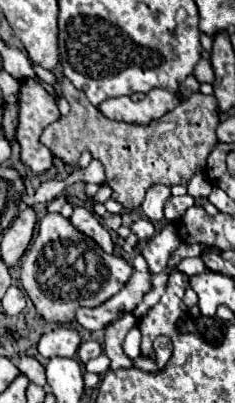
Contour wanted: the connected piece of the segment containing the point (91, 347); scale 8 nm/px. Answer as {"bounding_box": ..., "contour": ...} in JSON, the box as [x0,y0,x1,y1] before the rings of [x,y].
{"bounding_box":[77,341,103,363],"contour":[[[85,341],[85,343],[79,345],[77,353],[79,353],[79,359],[83,363],[87,363],[91,357],[99,357],[103,353],[103,349],[101,349],[101,345],[97,341]]]}

